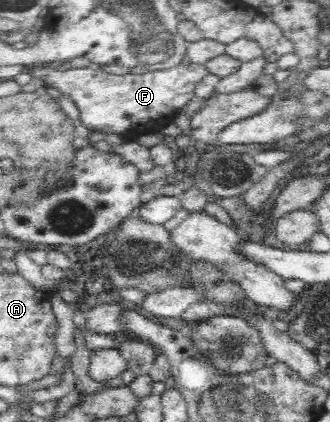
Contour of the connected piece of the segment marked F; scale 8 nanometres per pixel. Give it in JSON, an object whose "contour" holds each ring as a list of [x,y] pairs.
{"contour":[[[179,64],[166,71],[148,71],[144,74],[116,75],[102,69],[75,68],[56,70],[56,65],[32,65],[27,69],[31,77],[42,78],[46,87],[55,87],[73,99],[79,111],[79,119],[90,131],[122,135],[126,131],[147,131],[162,129],[166,117],[177,113],[190,99],[194,98],[196,84],[208,75],[205,64]]]}

